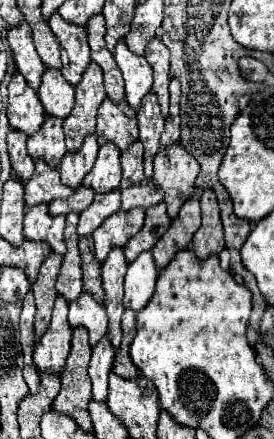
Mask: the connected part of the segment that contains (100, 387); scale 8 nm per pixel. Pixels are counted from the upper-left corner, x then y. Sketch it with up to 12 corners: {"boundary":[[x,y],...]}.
{"boundary":[[109,336],[93,348],[89,378],[93,400],[107,400],[107,376],[113,366]]}

